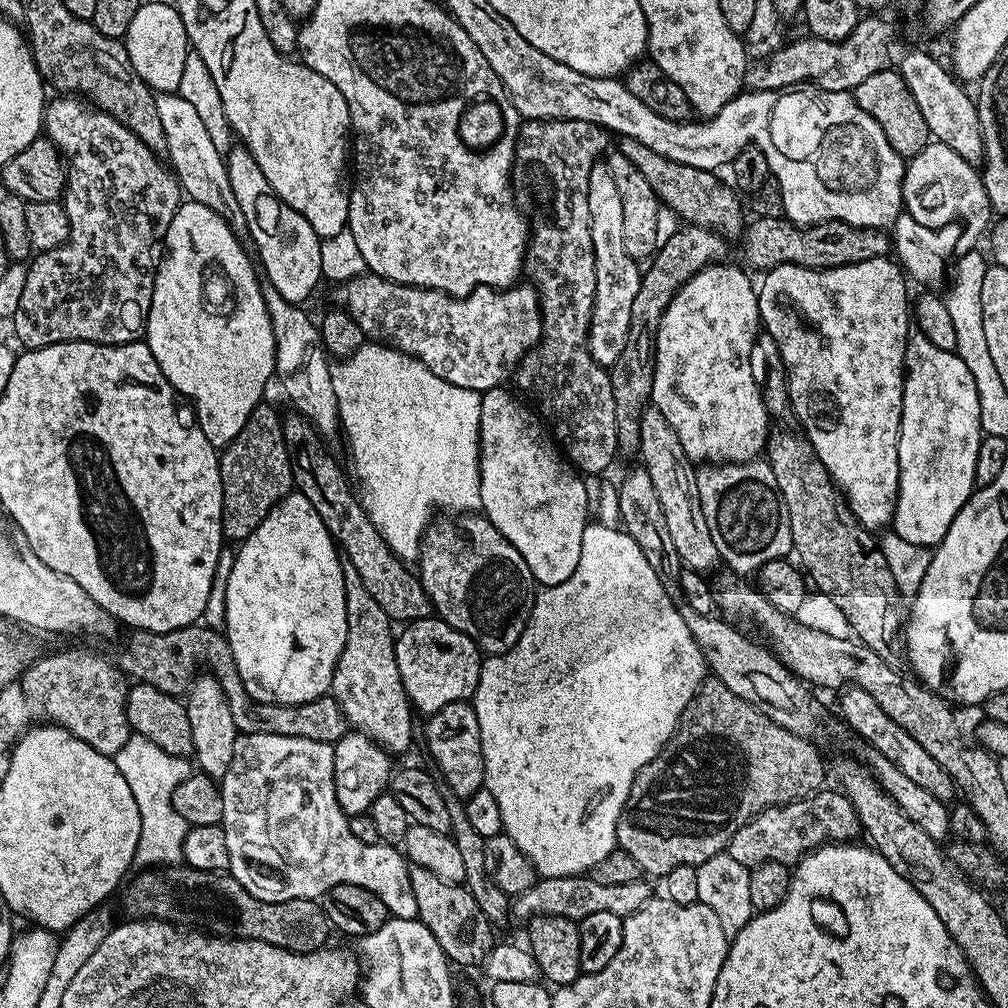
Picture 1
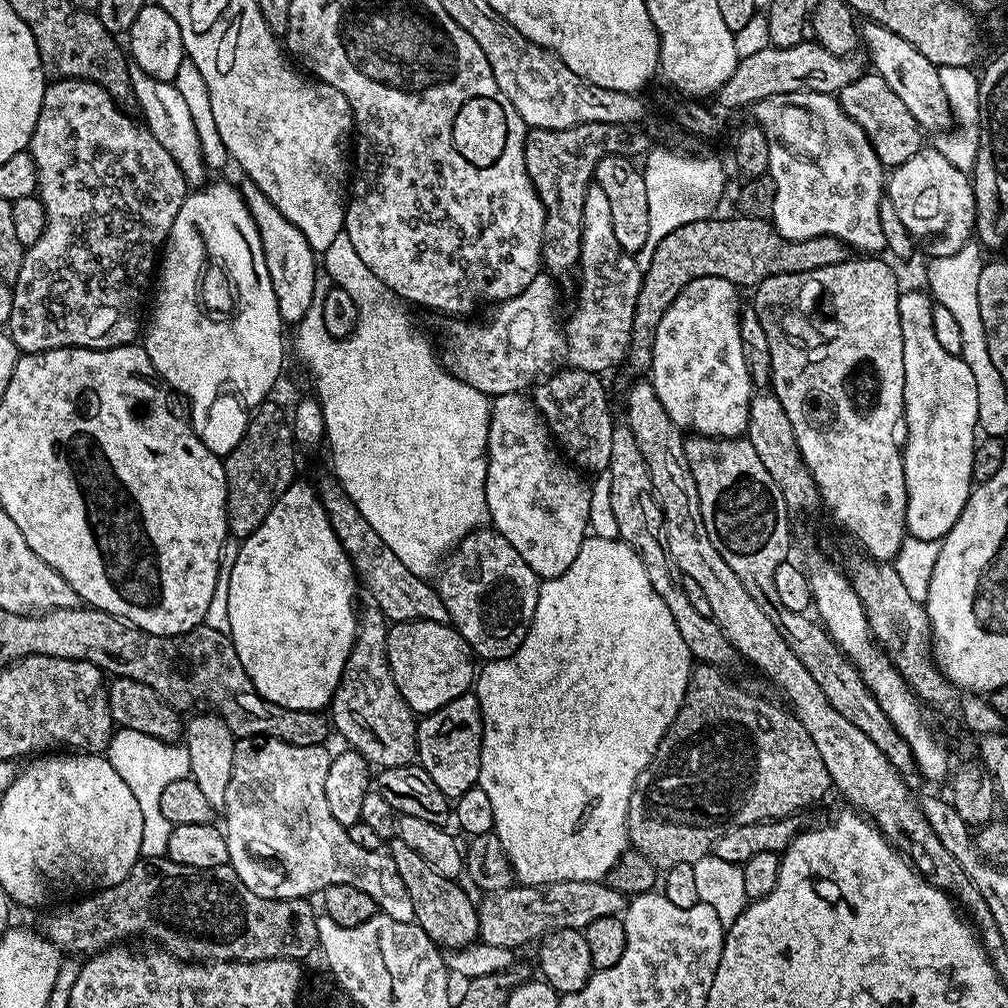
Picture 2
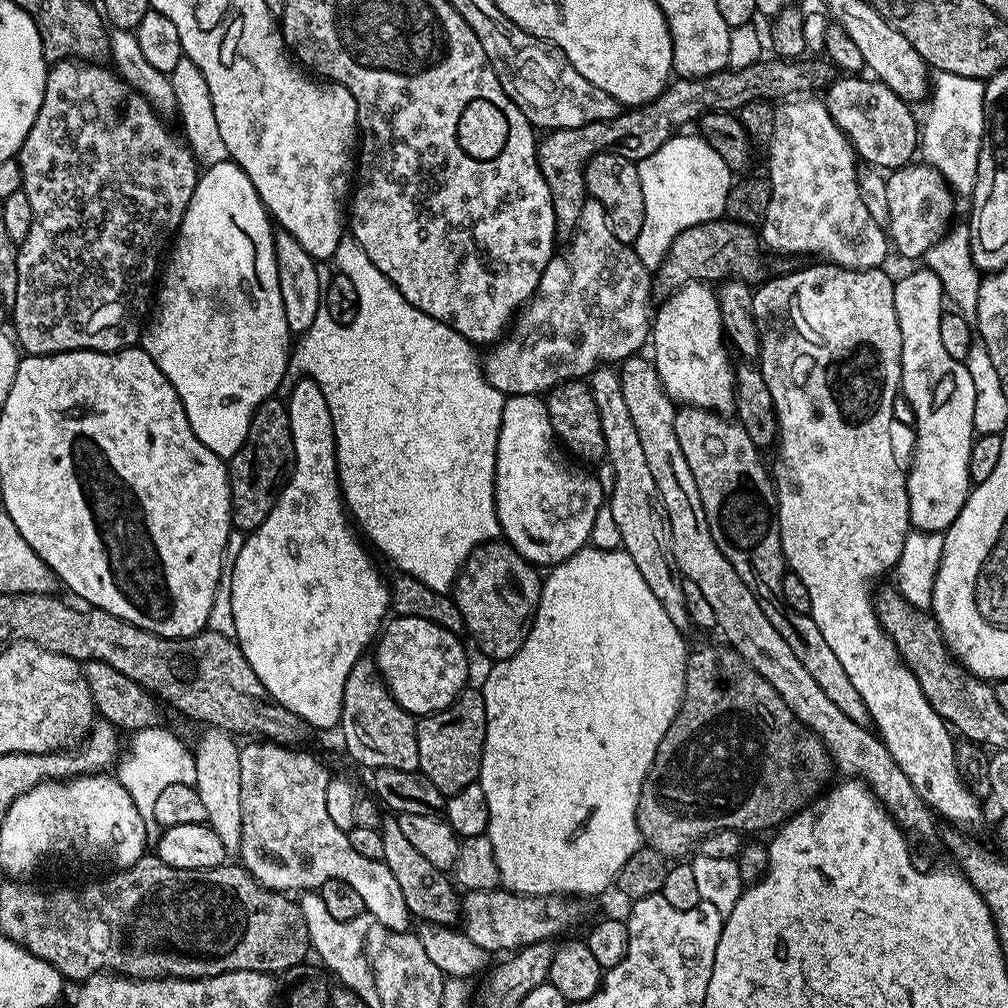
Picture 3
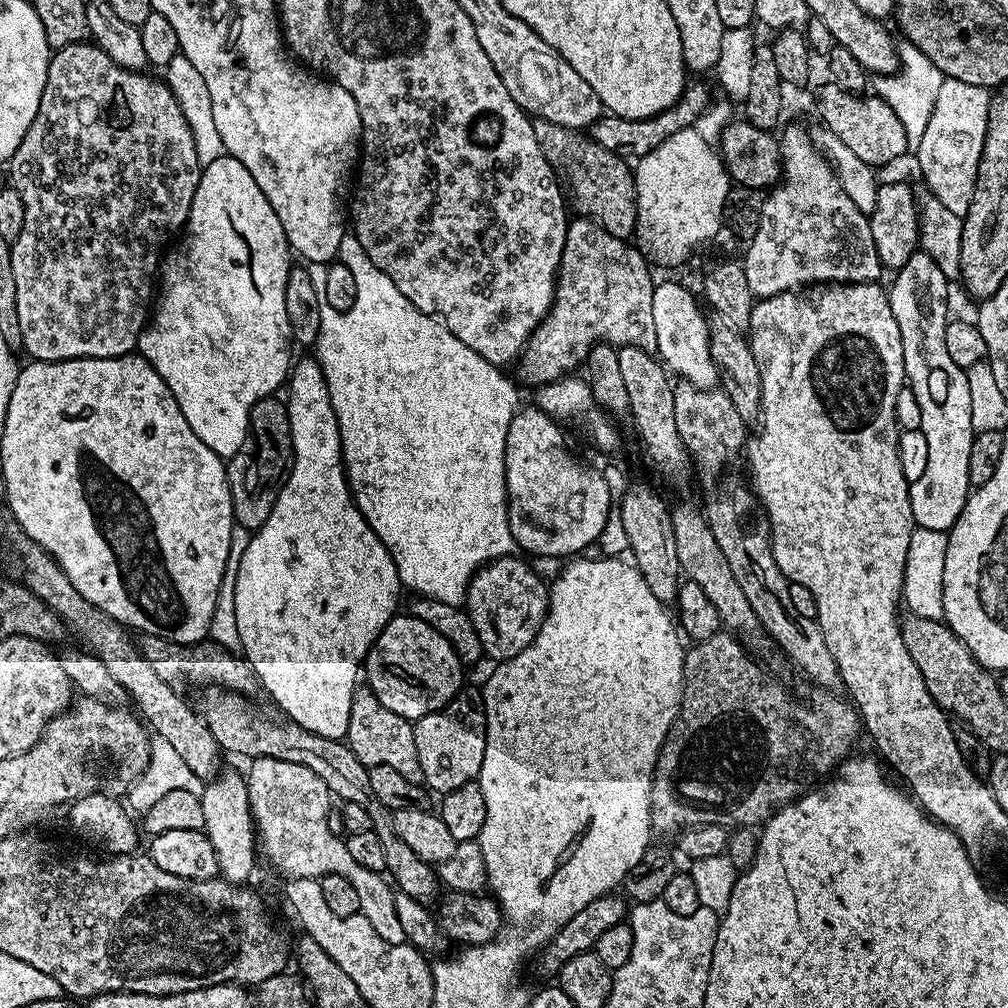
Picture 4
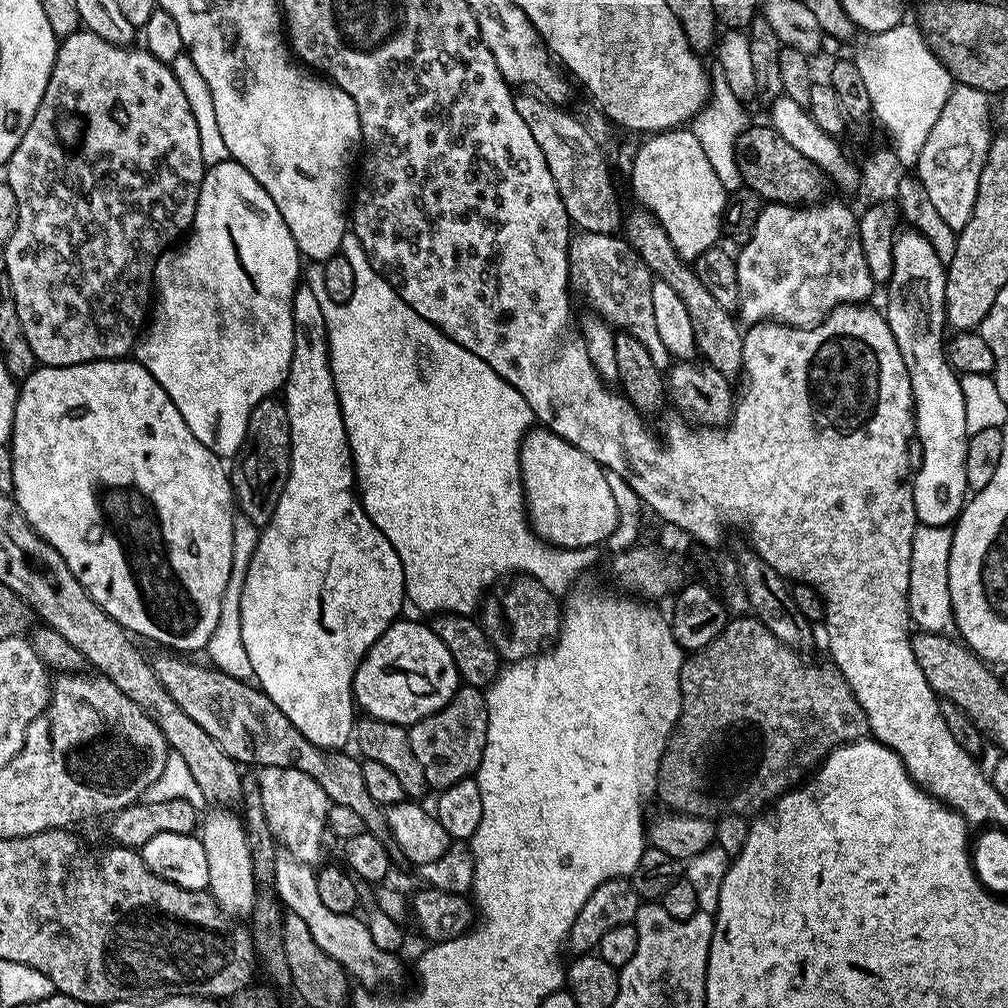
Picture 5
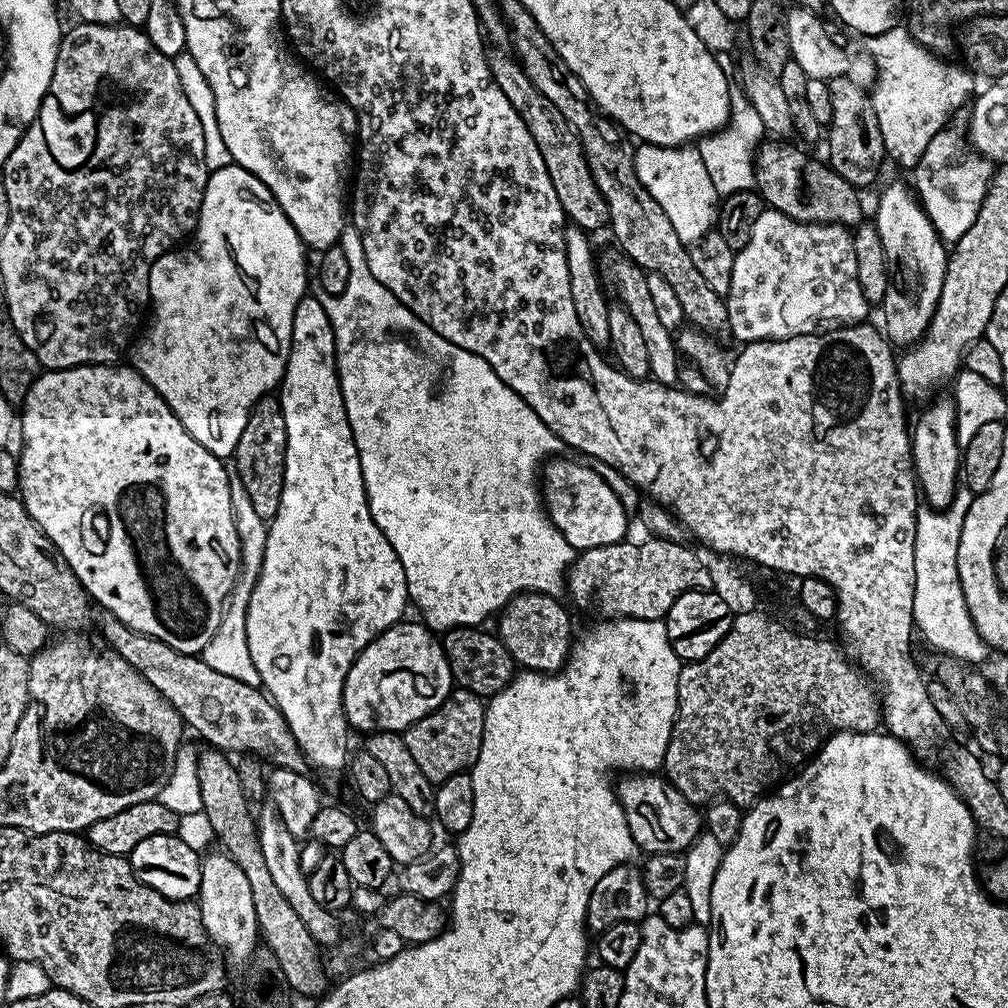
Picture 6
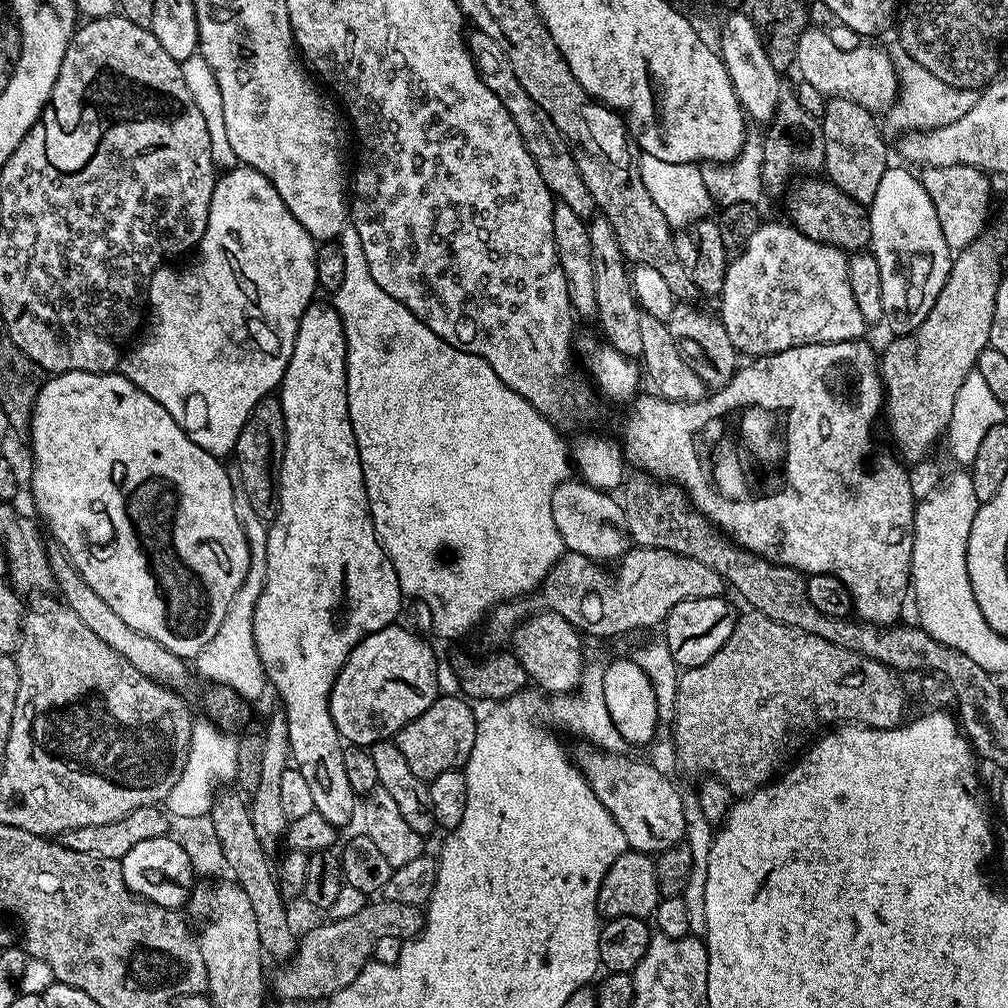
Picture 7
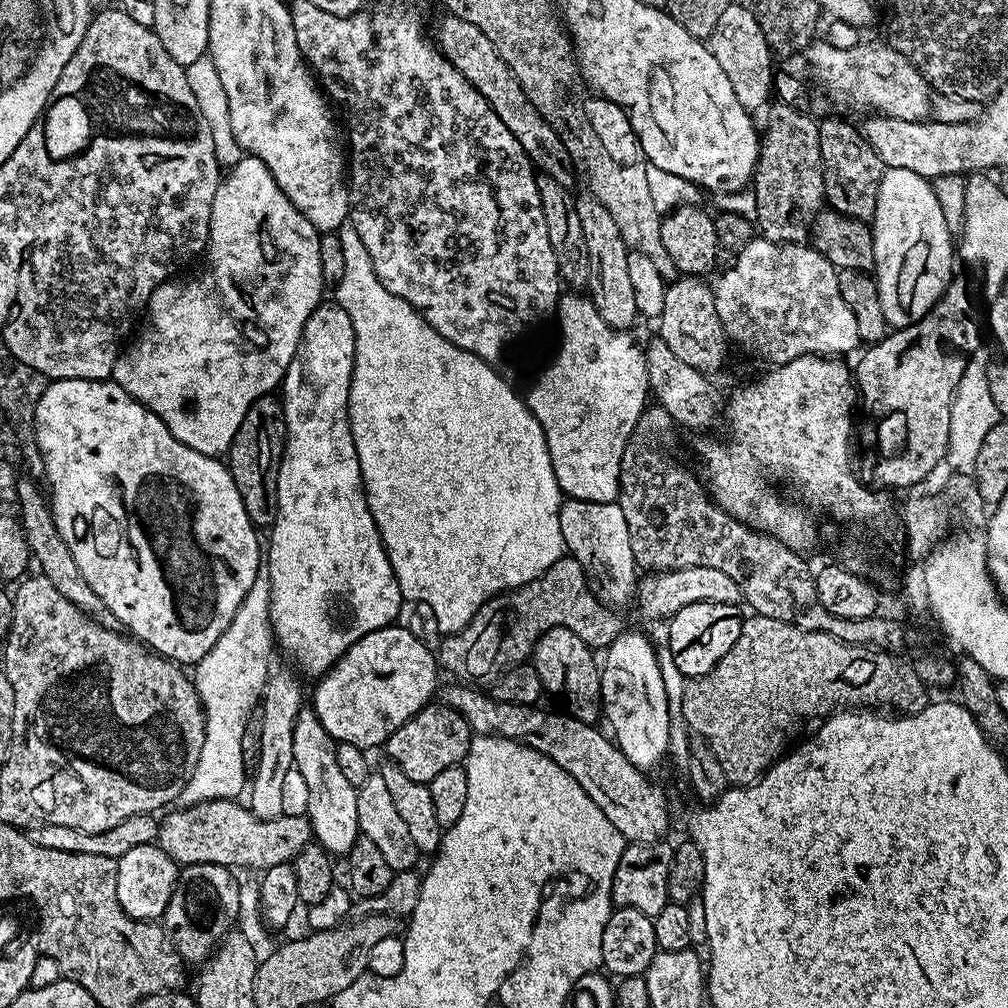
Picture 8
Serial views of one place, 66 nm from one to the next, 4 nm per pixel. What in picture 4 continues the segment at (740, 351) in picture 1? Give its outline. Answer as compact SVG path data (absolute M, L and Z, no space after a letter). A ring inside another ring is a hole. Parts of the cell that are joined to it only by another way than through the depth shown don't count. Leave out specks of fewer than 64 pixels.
M674 281L657 283L654 287L654 334L656 335L655 355L673 377L689 380L699 388L717 387L718 377L714 358L710 358L708 333L710 323L704 317L701 301L691 296L686 289Z

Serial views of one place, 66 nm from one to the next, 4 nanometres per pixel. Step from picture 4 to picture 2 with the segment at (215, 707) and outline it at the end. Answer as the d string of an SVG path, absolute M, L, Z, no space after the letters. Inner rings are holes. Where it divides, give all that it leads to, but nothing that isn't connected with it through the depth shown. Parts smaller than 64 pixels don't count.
M396 838L391 841L390 855L395 868L398 869L398 878L406 886L406 894L410 894L410 902L414 905L414 922L434 943L444 950L455 950L471 946L480 940L478 914L480 913L477 901L468 897L463 883L442 878L419 854L406 842Z

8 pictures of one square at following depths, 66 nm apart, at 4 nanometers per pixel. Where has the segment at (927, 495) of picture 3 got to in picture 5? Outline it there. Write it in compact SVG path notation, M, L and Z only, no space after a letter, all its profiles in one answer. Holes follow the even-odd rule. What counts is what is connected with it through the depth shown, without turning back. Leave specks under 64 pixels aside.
M919 230L909 231L901 231L892 244L892 277L886 285L886 315L910 374L914 432L917 437L921 436L920 469L911 477L916 518L921 525L943 528L959 517L970 492L964 470L969 431L960 376L949 365L946 355L946 264L943 259L940 261L931 239Z

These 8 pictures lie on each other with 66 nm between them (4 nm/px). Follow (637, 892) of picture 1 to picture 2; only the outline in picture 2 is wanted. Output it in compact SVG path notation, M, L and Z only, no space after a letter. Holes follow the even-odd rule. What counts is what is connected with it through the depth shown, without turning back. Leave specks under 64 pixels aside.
M550 882L525 884L493 892L478 904L480 940L490 946L519 950L527 940L533 942L549 936L560 928L583 930L594 918L620 916L626 907L626 898L606 882Z

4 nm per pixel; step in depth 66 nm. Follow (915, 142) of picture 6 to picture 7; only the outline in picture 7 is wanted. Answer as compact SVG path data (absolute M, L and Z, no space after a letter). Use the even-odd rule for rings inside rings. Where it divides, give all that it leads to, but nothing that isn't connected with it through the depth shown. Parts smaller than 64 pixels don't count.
M899 44L893 45L890 55L900 80L900 91L897 100L887 111L886 117L888 117L889 126L898 130L897 133L928 131L948 126L962 118L965 111L970 110L970 107L978 102L980 95L977 89L948 86L925 67L918 65L918 62L914 62Z

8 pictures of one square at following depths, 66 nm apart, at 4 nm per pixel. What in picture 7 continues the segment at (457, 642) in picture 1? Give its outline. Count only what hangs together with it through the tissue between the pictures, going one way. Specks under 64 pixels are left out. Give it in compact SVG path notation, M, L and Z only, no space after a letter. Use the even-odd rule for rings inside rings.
M389 626L371 632L362 642L355 644L342 670L336 675L332 692L328 696L328 709L341 741L349 745L371 746L379 740L395 737L401 728L427 710L441 691L436 681L436 656L431 646L422 637L396 627Z

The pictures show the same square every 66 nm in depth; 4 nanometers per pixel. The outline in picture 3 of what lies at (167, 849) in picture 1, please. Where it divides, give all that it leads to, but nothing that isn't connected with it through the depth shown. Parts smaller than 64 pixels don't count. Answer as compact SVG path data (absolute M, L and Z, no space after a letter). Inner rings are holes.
M164 727L143 728L131 733L129 740L132 741L129 744L127 741L126 751L118 762L119 782L130 794L130 798L134 798L134 806L138 806L142 818L146 821L152 820L154 802L158 802L158 794L162 794L162 790L166 790L166 786L195 785L196 782L196 771L194 770L196 758L193 751L189 745L187 748L170 729Z

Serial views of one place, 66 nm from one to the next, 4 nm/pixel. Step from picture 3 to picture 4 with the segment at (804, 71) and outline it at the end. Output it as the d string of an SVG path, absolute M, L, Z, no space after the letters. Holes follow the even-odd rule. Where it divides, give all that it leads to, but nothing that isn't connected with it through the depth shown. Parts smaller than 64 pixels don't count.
M688 82L685 83L684 92L678 98L678 102L674 102L674 106L670 106L650 118L635 120L611 114L601 116L599 120L595 120L590 125L590 139L596 144L601 144L606 150L615 152L617 156L639 158L660 146L672 134L676 134L683 128L693 127L696 119L707 110L709 103L707 86Z

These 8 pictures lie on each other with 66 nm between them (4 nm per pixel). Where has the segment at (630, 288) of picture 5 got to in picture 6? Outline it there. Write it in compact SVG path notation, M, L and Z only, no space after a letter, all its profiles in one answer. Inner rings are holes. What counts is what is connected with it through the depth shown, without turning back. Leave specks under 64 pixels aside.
M611 250L599 257L598 268L605 281L612 280L616 292L620 295L619 303L638 322L642 335L646 337L646 350L650 350L650 373L659 384L675 385L680 379L680 353L676 351L673 333L658 319L654 301L650 299L648 276L643 268L639 268L629 256L619 250Z

